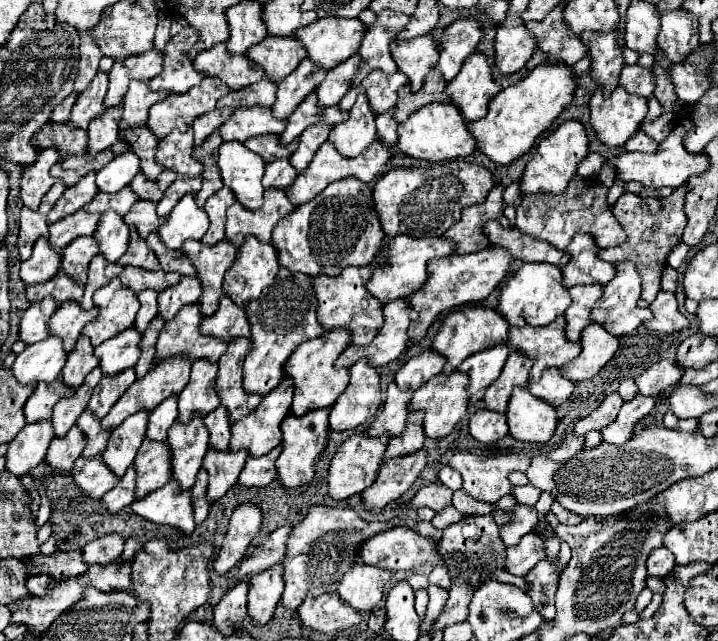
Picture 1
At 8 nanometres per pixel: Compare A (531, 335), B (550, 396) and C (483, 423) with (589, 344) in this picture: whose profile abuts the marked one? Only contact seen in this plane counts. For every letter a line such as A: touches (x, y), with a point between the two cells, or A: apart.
A: touches (574, 358)
B: touches (565, 376)
C: apart

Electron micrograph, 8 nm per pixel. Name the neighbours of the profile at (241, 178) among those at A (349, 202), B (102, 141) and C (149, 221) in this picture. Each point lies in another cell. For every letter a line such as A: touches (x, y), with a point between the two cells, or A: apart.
A: apart
B: apart
C: apart

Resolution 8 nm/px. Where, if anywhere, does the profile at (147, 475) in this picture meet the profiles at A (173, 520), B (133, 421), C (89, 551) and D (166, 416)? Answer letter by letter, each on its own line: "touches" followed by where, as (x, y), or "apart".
A: touches (154, 490)
B: touches (137, 451)
C: apart
D: touches (155, 440)

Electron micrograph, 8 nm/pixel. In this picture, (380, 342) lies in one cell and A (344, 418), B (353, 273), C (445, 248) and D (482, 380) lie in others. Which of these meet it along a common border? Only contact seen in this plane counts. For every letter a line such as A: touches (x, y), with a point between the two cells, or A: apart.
A: touches (365, 360)
B: touches (377, 331)
C: touches (393, 300)
D: apart

